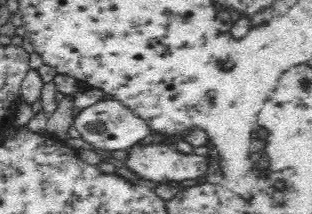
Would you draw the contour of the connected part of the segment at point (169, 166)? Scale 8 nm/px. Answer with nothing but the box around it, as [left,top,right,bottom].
[125,144,209,183]

